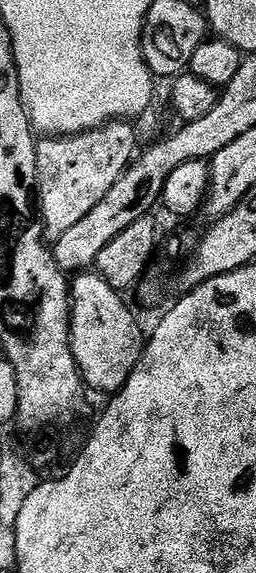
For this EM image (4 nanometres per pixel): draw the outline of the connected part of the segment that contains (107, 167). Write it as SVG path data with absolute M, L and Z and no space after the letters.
M130 120L108 121L84 133L47 135L37 144L37 205L41 210L43 235L54 243L93 211L109 192L113 183L121 179L136 156L135 129Z

